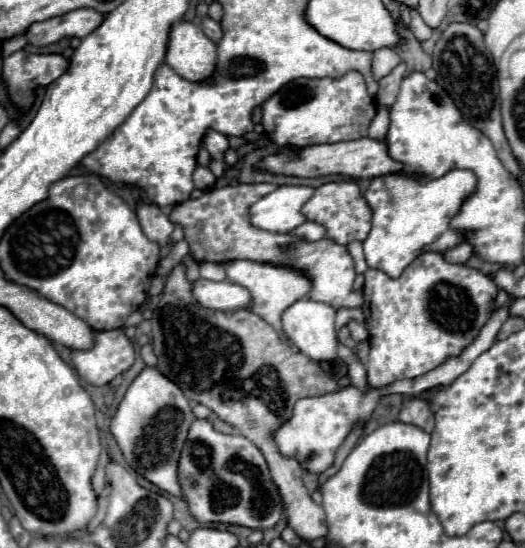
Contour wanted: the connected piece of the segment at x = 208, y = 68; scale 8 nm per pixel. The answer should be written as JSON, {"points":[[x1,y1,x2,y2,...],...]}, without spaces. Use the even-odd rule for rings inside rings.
{"points":[[177,22,171,28,165,64,169,64,179,76,183,76,189,82,207,82,215,72,217,46,203,34,201,26,197,26,193,22]]}

